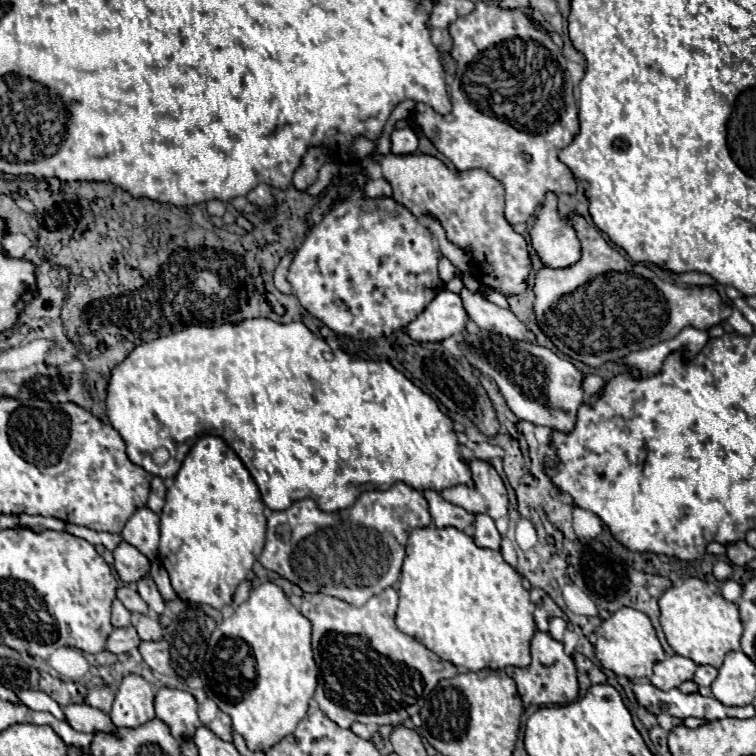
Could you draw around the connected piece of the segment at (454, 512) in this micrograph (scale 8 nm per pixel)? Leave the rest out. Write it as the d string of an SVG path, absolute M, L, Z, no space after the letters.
M422 490L424 498L428 500L430 504L430 516L432 516L432 522L436 528L446 528L446 526L452 526L460 532L468 532L472 522L474 522L474 514L466 512L464 508L460 506L454 506L450 502L446 502L436 490Z

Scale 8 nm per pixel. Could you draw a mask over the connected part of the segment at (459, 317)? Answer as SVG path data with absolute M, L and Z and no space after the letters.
M442 290L436 298L412 320L402 328L404 334L418 342L440 342L452 334L464 332L468 316L462 308L462 300L458 294Z

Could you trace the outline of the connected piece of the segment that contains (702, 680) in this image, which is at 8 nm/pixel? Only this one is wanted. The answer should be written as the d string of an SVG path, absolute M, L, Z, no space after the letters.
M698 666L696 674L694 674L694 682L698 686L710 686L716 676L718 676L718 670L714 666Z

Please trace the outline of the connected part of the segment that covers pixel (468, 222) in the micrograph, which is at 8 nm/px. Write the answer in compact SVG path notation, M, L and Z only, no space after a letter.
M372 154L374 162L382 168L384 180L392 186L392 198L400 204L404 204L418 220L432 216L436 218L442 228L446 230L446 236L452 244L468 250L472 256L472 272L474 276L484 284L490 286L506 296L514 296L526 290L526 278L530 272L530 258L528 258L528 246L526 240L512 230L512 226L504 218L504 188L502 184L490 176L486 170L468 170L468 172L452 172L444 162L440 162L434 156L428 154L408 154L408 156L396 156L396 154Z

